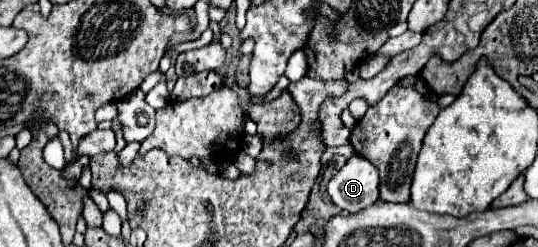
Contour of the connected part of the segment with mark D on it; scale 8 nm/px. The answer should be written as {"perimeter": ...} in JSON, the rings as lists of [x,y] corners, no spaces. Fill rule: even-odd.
{"perimeter":[[[352,155],[348,163],[330,179],[328,195],[334,205],[348,213],[360,213],[378,201],[378,171],[360,155]]]}

